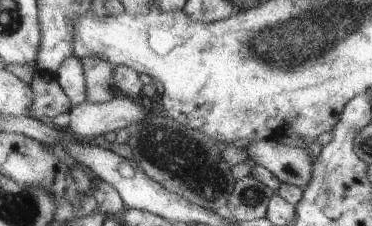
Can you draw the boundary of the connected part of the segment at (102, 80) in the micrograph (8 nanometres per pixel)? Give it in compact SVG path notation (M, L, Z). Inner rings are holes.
M84 57L81 63L88 101L102 104L118 95L113 77L114 64L98 57Z

